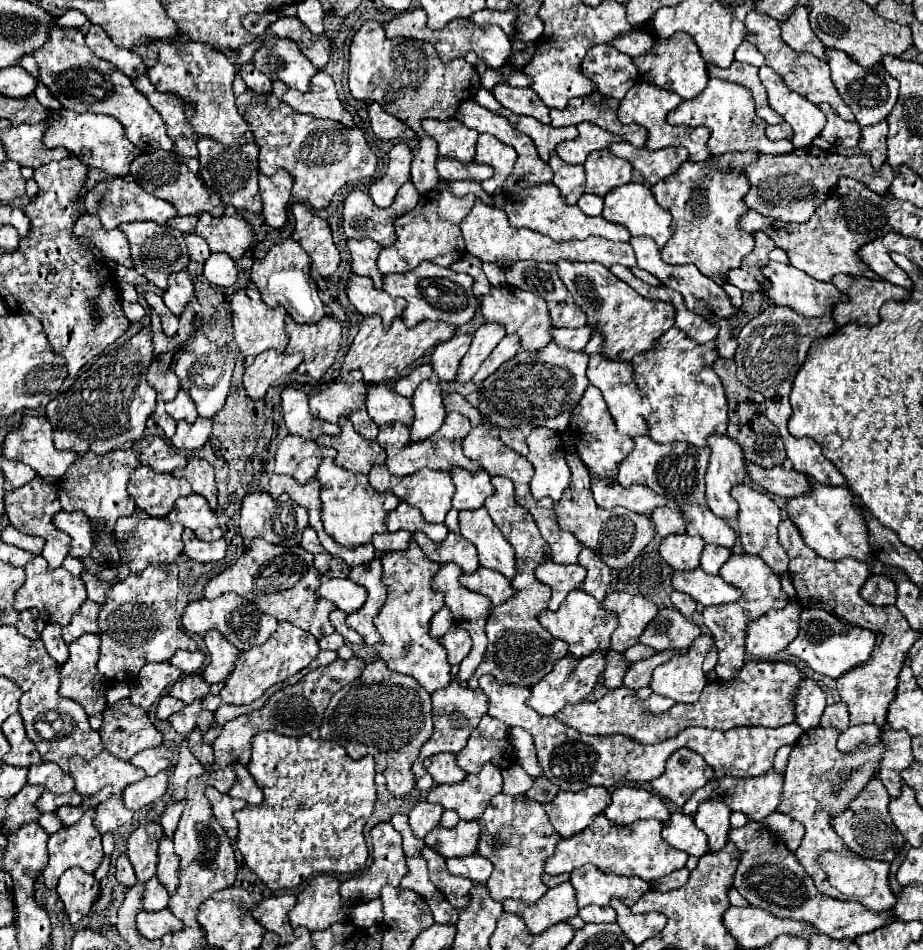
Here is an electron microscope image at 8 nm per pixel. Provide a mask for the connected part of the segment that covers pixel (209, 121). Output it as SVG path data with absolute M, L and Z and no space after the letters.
M163 41L159 45L159 61L147 71L147 75L155 89L159 89L161 93L167 91L183 97L187 121L191 123L195 133L199 133L199 137L209 137L223 145L255 143L247 121L243 121L235 107L235 95L231 89L235 65L223 53L217 53L203 43L191 43L187 45L187 51L181 53L175 49L175 45Z

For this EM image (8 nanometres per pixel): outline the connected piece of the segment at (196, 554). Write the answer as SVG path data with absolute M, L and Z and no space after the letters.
M189 529L183 531L183 543L185 543L185 555L189 559L193 559L195 563L211 563L211 561L221 561L225 557L225 549L227 543L225 539L219 539L215 543L207 543L201 541L199 537L195 537Z

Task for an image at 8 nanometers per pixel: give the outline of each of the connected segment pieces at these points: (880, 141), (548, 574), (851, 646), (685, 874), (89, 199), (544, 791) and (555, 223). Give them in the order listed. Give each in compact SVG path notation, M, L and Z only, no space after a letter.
M881 121L877 125L869 125L861 129L861 141L855 149L845 149L839 147L841 155L861 155L867 153L871 157L871 163L875 169L879 169L883 165L883 161L887 159L887 121Z
M553 561L541 563L537 567L537 571L535 571L537 579L541 583L549 585L551 591L553 591L551 601L549 601L551 611L559 609L559 605L563 603L563 599L567 597L569 591L581 587L585 573L587 571L581 565L559 565L559 563L553 563Z
M803 609L799 627L801 627L799 635L795 637L795 641L791 641L787 651L793 657L805 661L813 671L827 675L831 679L837 679L839 675L847 673L849 669L865 663L873 651L873 645L875 645L873 631L845 625L835 615L831 615L823 609Z
M677 869L665 877L659 877L651 883L651 889L655 891L673 891L673 889L679 889L683 883L687 883L689 879L689 871L687 869Z
M123 177L105 179L97 183L91 191L85 195L85 211L89 215L99 217L101 225L105 229L115 229L125 221L155 221L159 225L165 225L171 217L175 217L175 207L169 205L169 201L157 199L155 195L145 193L135 181L125 181Z
M535 777L531 789L525 795L539 803L549 803L557 793L559 793L559 787L555 783L551 783L547 777Z
M539 183L539 185L533 185L529 189L523 189L519 193L519 197L505 201L503 211L507 213L513 227L517 227L517 229L527 227L531 231L537 231L541 235L551 237L557 243L571 241L571 239L587 239L589 235L601 235L601 237L607 237L611 241L629 241L631 239L629 231L623 225L609 223L603 217L589 217L577 205L567 205L561 199L559 189L553 183Z

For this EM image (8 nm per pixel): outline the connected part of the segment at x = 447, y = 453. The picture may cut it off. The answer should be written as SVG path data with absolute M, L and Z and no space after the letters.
M447 413L443 425L439 427L439 431L429 437L427 441L423 443L411 443L409 441L409 427L405 425L383 425L379 427L379 435L377 435L377 441L379 445L385 449L387 453L387 461L385 465L389 467L389 471L393 475L411 475L423 467L429 467L429 469L443 469L447 471L451 465L459 465L463 469L469 469L469 471L475 471L479 469L477 463L471 463L463 451L461 451L461 441L465 439L465 435L471 431L471 423L467 417L459 415L459 413Z

